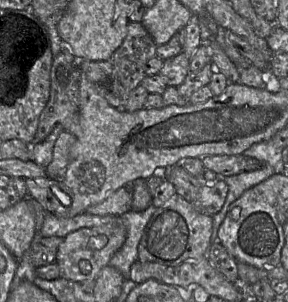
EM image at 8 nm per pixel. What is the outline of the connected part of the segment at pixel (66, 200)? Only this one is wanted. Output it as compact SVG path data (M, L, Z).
M46 177L26 178L28 195L37 200L48 212L62 215L68 211L73 202L72 192L63 181Z

